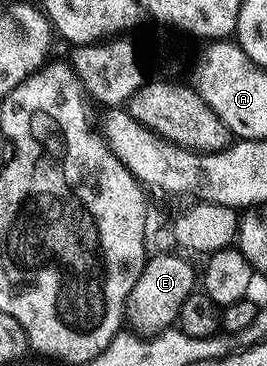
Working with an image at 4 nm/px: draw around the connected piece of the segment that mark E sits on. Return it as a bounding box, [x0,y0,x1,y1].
[127,254,198,333]

